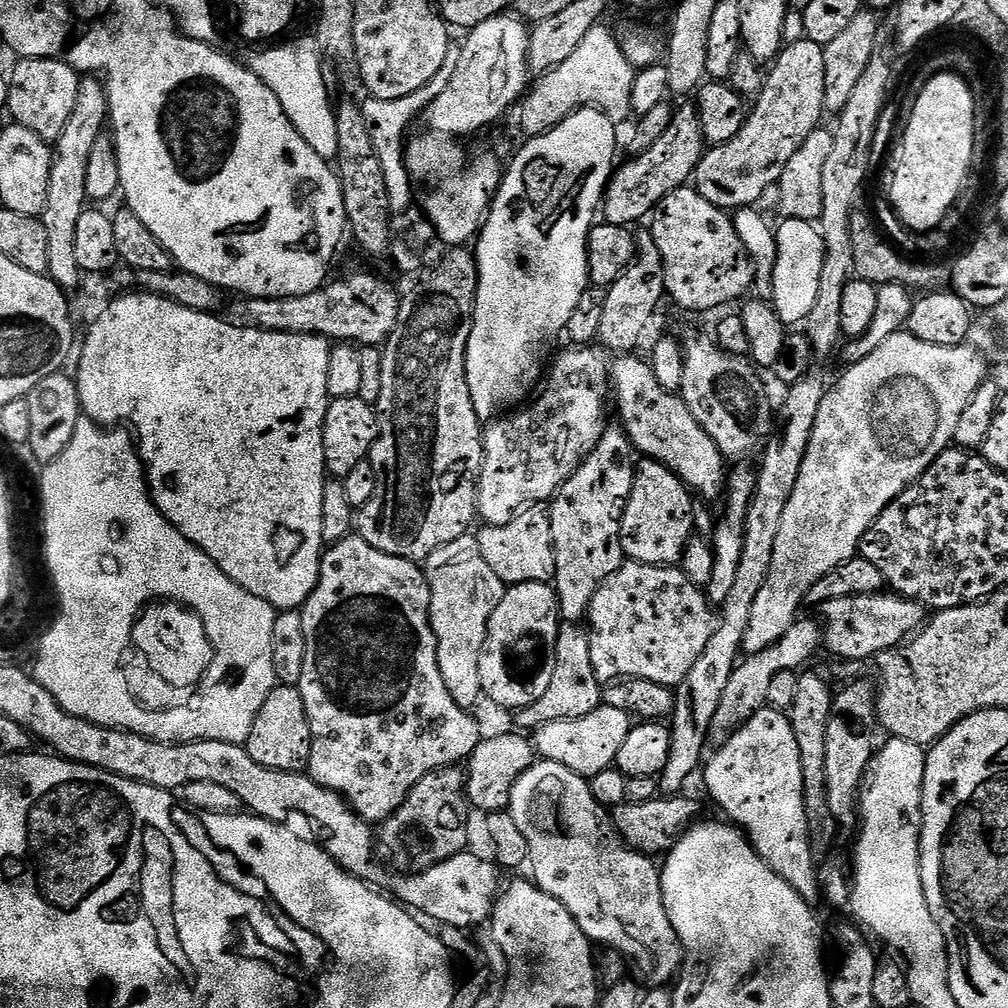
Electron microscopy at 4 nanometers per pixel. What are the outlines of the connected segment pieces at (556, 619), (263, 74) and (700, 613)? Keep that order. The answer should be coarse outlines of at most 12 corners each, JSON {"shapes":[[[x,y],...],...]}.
{"shapes":[[[513,584],[490,614],[482,693],[519,710],[550,687],[562,617],[552,584]],[[313,37],[246,63],[304,141],[335,161],[338,126]],[[625,559],[586,627],[601,685],[675,689],[716,632],[683,567]]]}

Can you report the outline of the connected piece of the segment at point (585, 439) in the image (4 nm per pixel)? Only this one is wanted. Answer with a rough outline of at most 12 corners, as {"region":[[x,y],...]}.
{"region":[[568,346],[483,429],[485,525],[551,501],[600,441],[612,379],[641,457],[697,497],[726,457],[647,359]]}

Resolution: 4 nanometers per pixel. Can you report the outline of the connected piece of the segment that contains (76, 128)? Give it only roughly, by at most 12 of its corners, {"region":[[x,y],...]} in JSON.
{"region":[[81,79],[74,114],[54,142],[42,217],[47,275],[76,290],[74,226],[86,207],[86,166],[109,123],[108,94]]}

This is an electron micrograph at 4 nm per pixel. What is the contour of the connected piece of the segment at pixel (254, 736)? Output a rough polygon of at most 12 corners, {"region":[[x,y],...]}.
{"region":[[299,687],[273,688],[246,747],[270,770],[304,772],[312,735]]}

